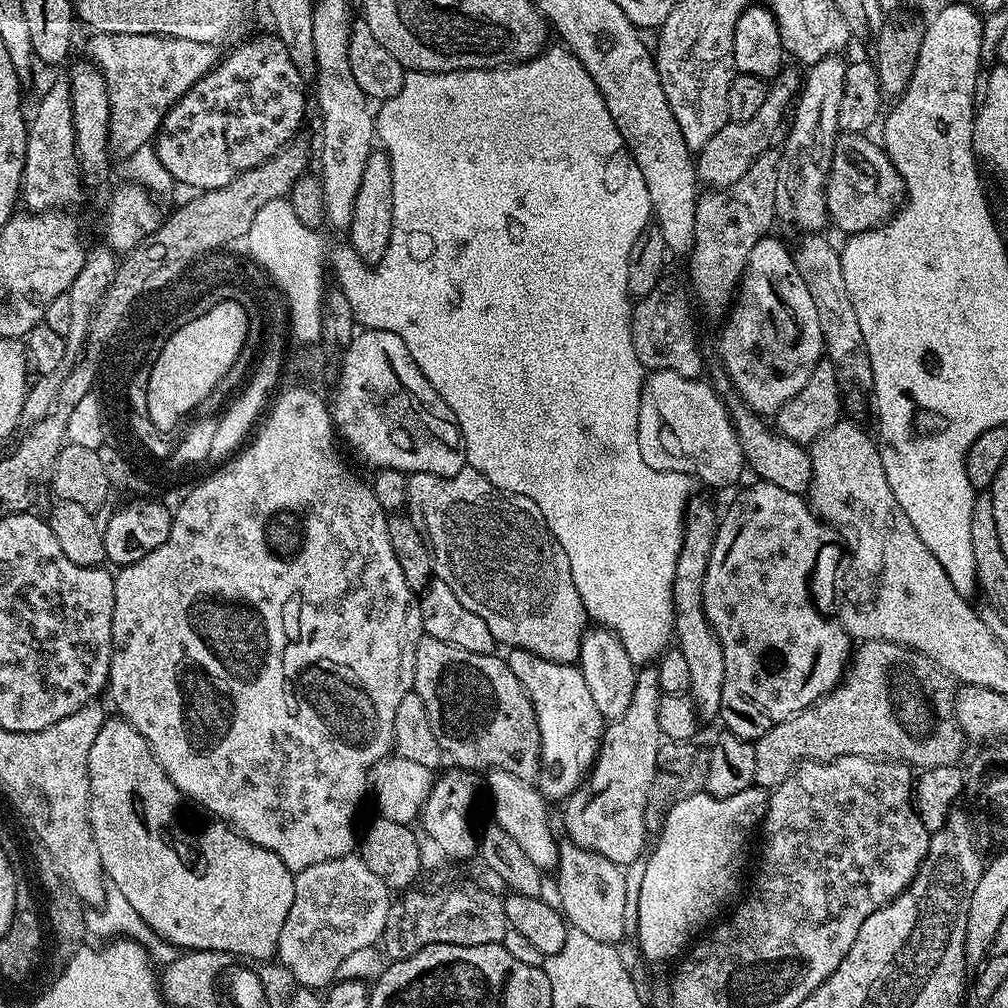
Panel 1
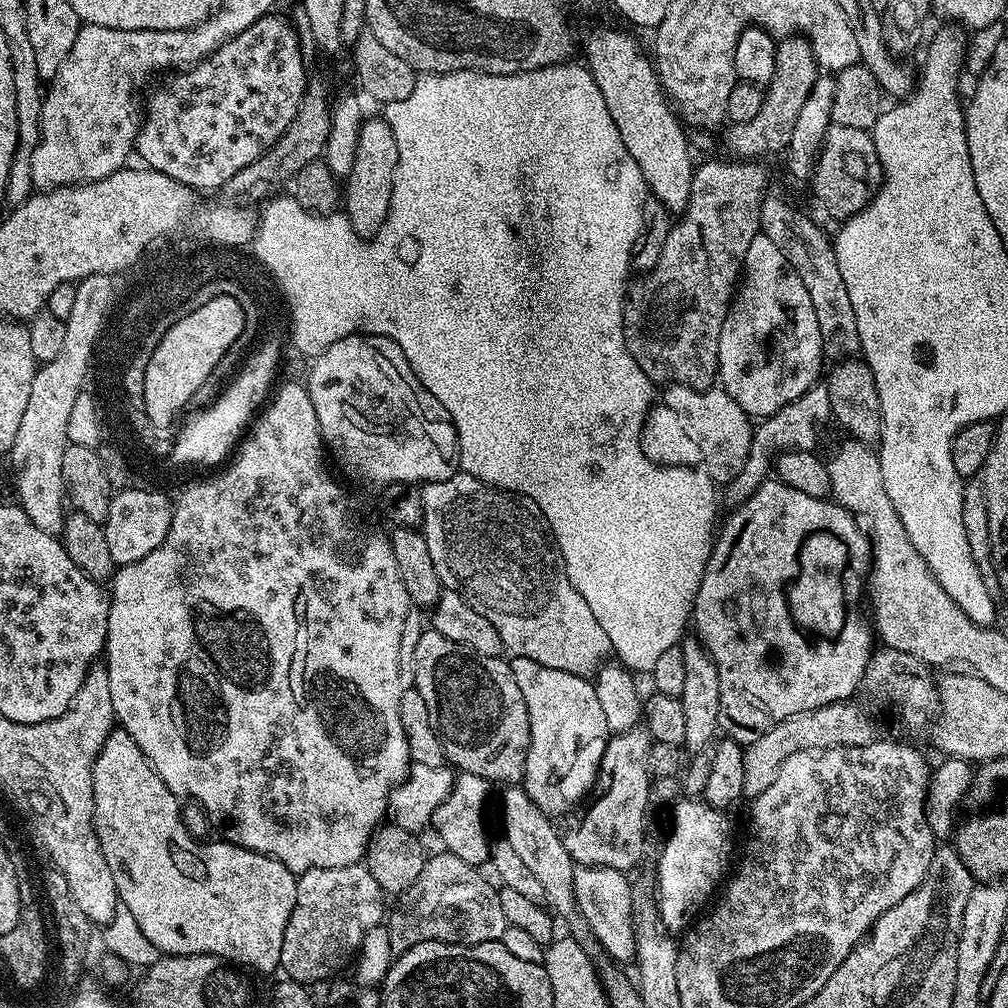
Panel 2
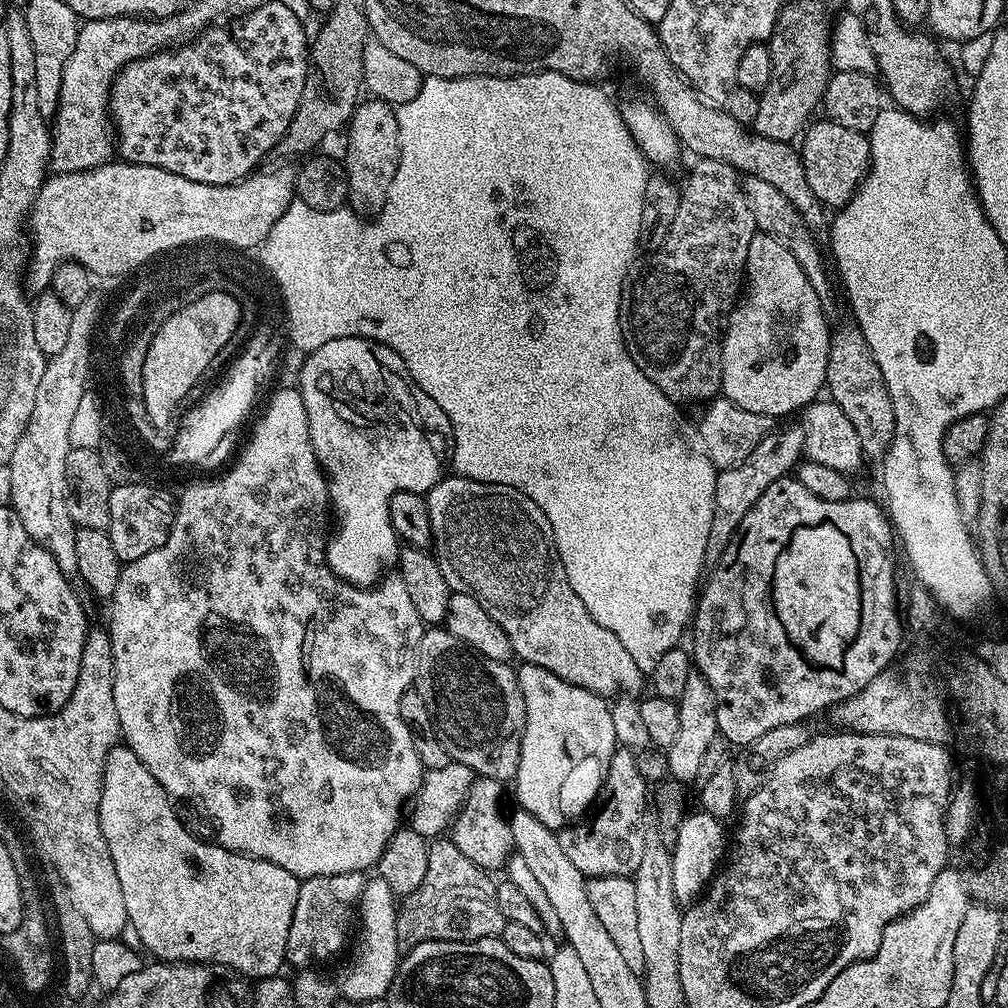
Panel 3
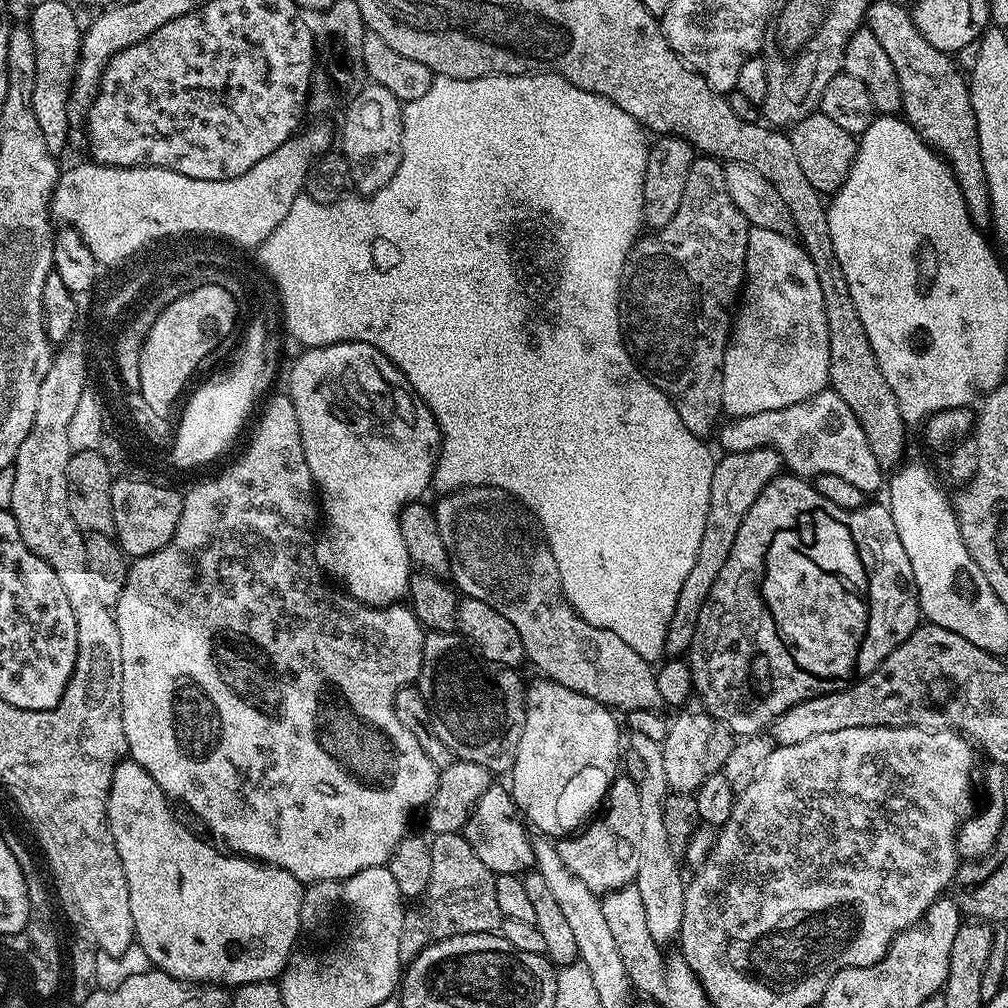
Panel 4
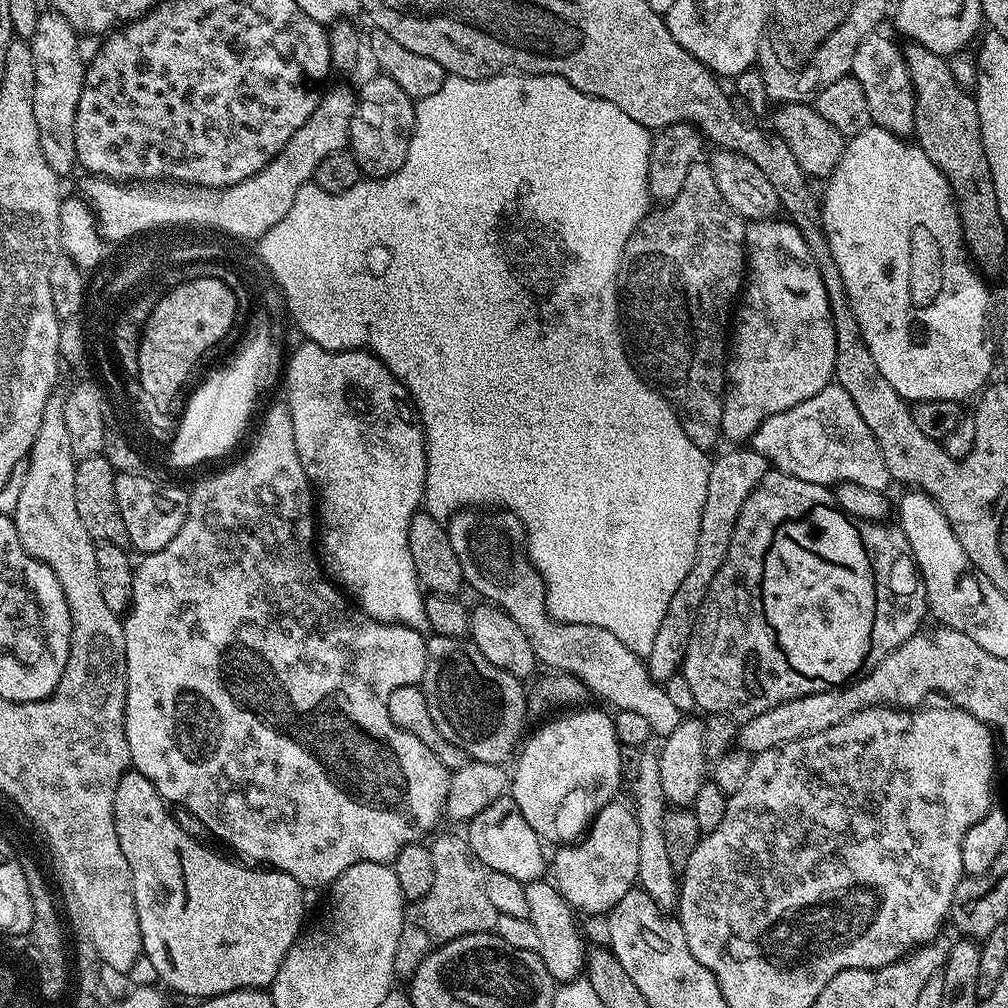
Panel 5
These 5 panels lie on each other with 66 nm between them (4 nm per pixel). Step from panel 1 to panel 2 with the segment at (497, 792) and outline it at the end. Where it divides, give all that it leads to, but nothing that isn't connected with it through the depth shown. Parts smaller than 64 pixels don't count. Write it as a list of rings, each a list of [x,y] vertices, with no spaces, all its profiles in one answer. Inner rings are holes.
[[[508,786],[504,792],[504,832],[503,839],[514,846],[514,851],[526,862],[526,866],[542,882],[545,901],[557,917],[577,915],[574,898],[574,882],[572,869],[574,861],[564,845],[561,829],[554,825],[553,817],[548,816],[534,801],[525,794],[523,787]],[[552,903],[552,904],[551,904]],[[560,915],[560,916],[559,916]]]

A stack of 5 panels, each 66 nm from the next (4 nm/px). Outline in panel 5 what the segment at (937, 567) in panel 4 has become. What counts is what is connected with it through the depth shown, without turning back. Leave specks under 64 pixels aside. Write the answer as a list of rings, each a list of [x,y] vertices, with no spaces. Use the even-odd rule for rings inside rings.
[[[908,490],[900,500],[900,520],[898,527],[903,530],[916,560],[916,568],[926,590],[928,612],[936,619],[937,625],[953,628],[959,632],[972,632],[972,596],[964,596],[964,580],[976,580],[976,568],[970,562],[962,542],[954,534],[946,514],[942,514],[936,501],[928,493],[919,490]]]

